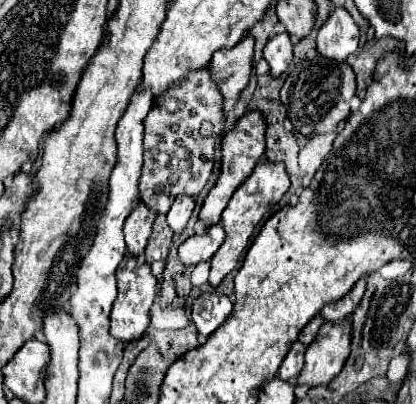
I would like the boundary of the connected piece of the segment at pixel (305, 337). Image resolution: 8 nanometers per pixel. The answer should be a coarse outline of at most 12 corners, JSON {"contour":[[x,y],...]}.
{"contour":[[322,314],[314,316],[306,328],[302,328],[298,340],[304,346],[314,340],[322,326]]}

